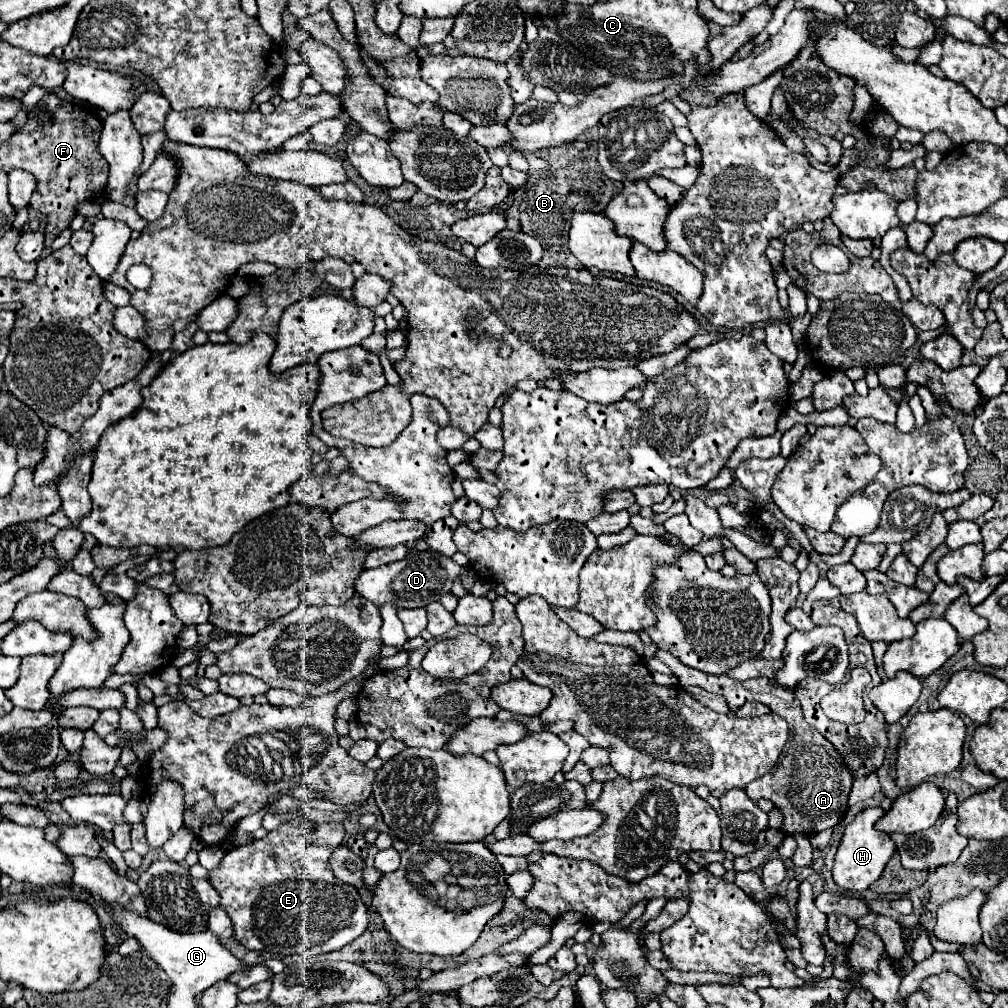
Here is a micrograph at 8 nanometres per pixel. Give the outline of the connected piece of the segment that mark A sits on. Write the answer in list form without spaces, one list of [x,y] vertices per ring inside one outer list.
[[[660,648],[656,650],[654,658],[668,664],[668,668],[680,678],[680,686],[682,684],[684,684],[684,688],[700,686],[708,692],[726,696],[730,710],[738,710],[740,702],[746,702],[746,700],[762,700],[766,706],[770,706],[770,710],[774,714],[782,716],[788,722],[790,738],[780,754],[780,760],[776,762],[776,768],[772,768],[772,772],[760,776],[758,780],[754,780],[746,786],[746,794],[752,800],[768,798],[774,802],[774,806],[778,806],[784,812],[784,826],[782,826],[784,834],[794,834],[794,832],[816,834],[826,828],[834,828],[842,820],[844,810],[846,810],[846,800],[848,800],[848,794],[852,788],[852,774],[846,770],[846,766],[844,766],[840,754],[834,750],[834,746],[820,732],[816,732],[816,728],[808,726],[794,692],[780,688],[780,686],[772,684],[772,680],[764,680],[764,678],[736,682],[730,676],[704,674],[700,670],[684,666],[678,658],[674,658],[670,652],[660,650]]]

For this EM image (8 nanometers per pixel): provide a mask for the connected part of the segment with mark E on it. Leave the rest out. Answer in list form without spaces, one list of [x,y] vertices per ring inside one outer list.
[[[294,810],[294,818],[288,824],[282,824],[278,830],[272,830],[266,838],[256,840],[250,846],[240,846],[230,850],[224,856],[220,868],[210,872],[208,882],[220,894],[220,906],[232,918],[236,940],[248,948],[268,954],[298,954],[304,958],[320,956],[332,950],[340,950],[342,946],[356,940],[370,924],[368,908],[364,906],[358,890],[352,884],[338,880],[328,868],[328,860],[332,852],[344,840],[342,824],[318,824],[318,830],[312,832],[306,828],[306,816]]]

